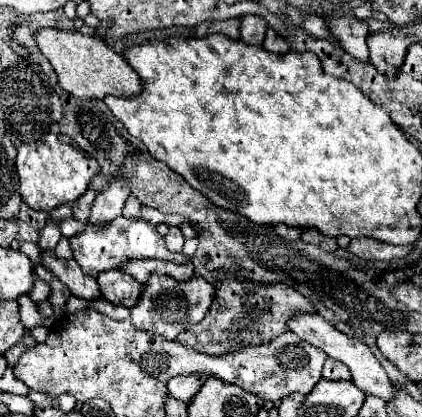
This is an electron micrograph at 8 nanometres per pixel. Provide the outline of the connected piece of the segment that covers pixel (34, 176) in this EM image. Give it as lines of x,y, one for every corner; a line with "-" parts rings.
50,132
38,141
24,143
18,147
16,169
20,179
22,201
36,211
54,209
50,213
54,217
52,221
60,221
60,219
72,217
72,205
66,205
66,203
74,203
88,189
90,181
98,171
98,161
92,157
86,157
84,151
80,151
78,145
69,136

